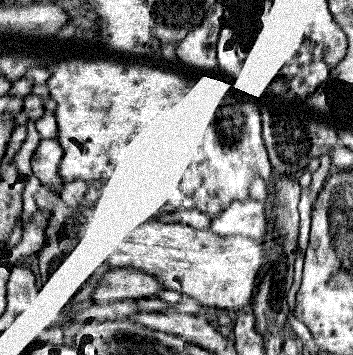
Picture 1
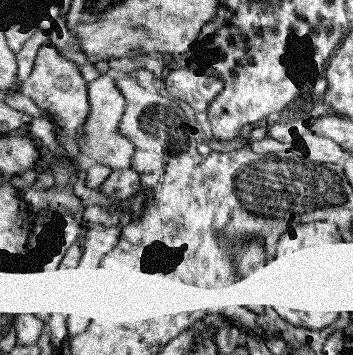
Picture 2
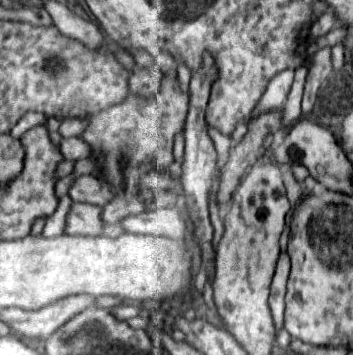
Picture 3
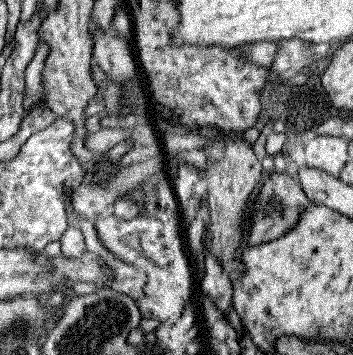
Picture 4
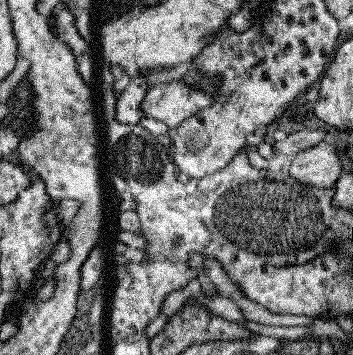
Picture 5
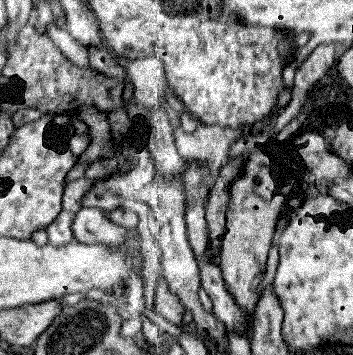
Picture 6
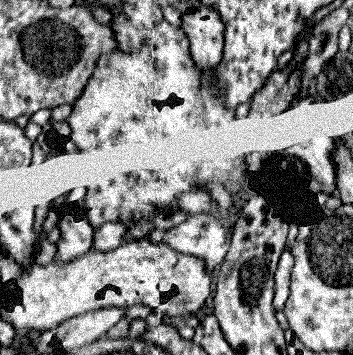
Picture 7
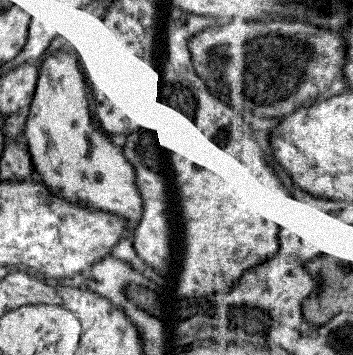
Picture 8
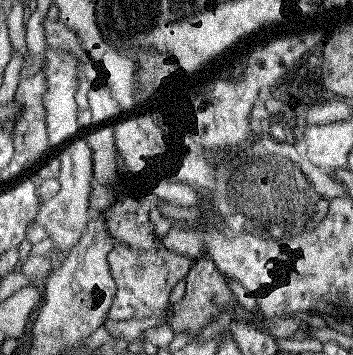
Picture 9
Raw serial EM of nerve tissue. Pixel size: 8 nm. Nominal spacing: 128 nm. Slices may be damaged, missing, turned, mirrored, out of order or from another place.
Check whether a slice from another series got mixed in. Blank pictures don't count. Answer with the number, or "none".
8

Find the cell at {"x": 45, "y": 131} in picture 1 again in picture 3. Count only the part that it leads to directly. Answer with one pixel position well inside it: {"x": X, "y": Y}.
{"x": 89, "y": 190}

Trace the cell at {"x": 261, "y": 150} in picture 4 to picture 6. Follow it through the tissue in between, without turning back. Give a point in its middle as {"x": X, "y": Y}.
{"x": 313, "y": 69}

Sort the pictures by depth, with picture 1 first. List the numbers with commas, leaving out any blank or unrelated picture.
1, 7, 3, 6, 4, 9, 5, 2

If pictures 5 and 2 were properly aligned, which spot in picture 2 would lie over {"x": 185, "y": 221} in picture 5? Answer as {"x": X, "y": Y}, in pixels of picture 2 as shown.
{"x": 205, "y": 193}

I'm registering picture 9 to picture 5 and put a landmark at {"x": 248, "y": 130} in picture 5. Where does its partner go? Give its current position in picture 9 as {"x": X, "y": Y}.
{"x": 249, "y": 97}

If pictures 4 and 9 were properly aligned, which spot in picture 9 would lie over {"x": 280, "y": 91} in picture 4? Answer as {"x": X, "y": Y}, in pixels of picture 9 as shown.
{"x": 284, "y": 62}

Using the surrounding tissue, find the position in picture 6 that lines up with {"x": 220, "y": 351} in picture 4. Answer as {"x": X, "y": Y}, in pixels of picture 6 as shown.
{"x": 242, "y": 348}

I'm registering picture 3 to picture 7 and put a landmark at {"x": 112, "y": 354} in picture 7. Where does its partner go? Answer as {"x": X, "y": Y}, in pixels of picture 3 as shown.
{"x": 109, "y": 338}

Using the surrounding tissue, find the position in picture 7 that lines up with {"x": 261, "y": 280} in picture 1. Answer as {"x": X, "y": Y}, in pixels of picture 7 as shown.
{"x": 235, "y": 284}

